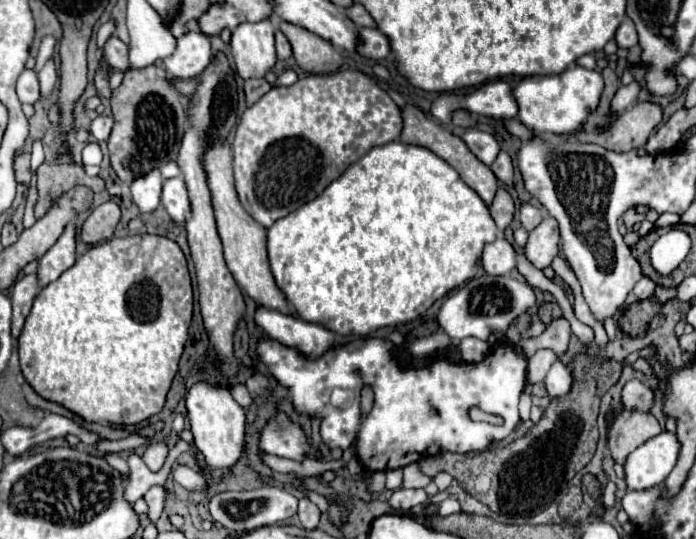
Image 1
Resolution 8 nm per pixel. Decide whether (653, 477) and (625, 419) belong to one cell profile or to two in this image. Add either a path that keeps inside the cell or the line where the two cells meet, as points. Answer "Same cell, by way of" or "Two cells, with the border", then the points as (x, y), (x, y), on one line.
Two cells, with the border (624, 466), (627, 457), (637, 447), (641, 447), (643, 443), (646, 443), (649, 439), (656, 437), (662, 432)

